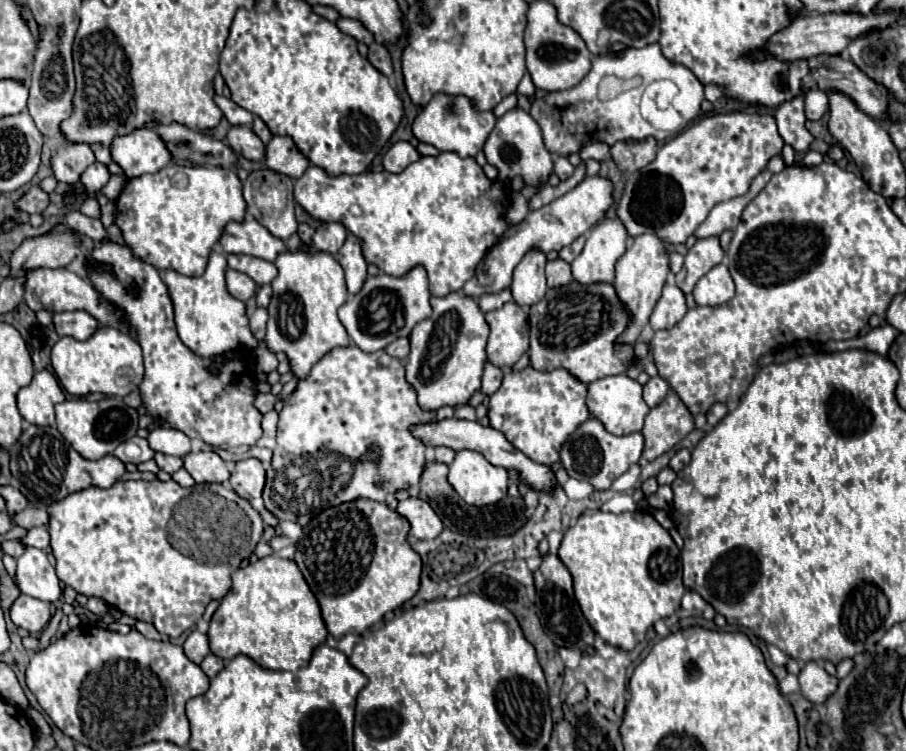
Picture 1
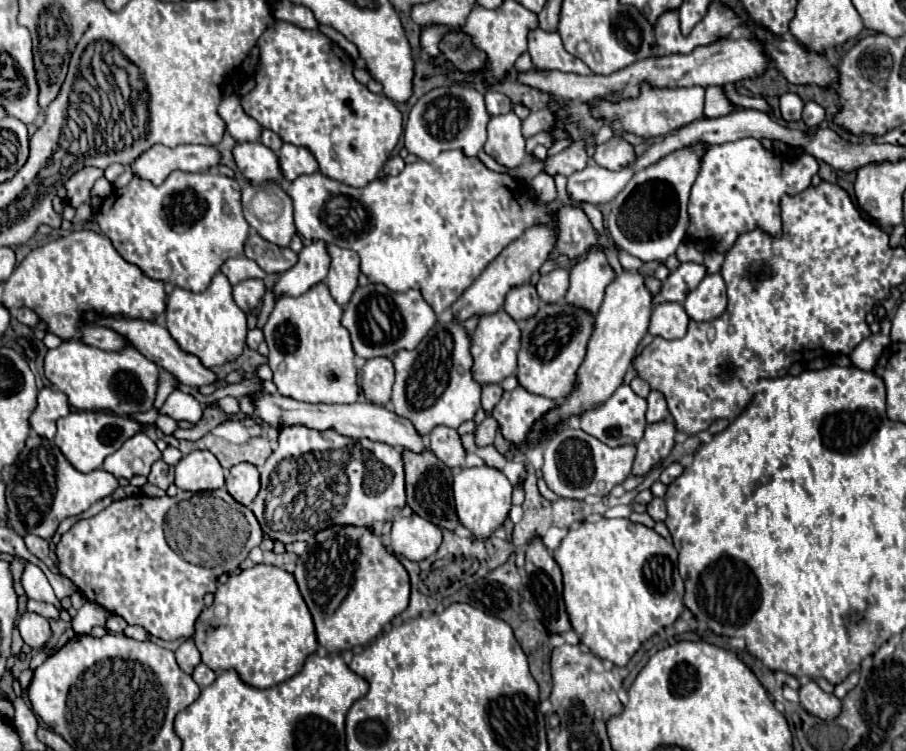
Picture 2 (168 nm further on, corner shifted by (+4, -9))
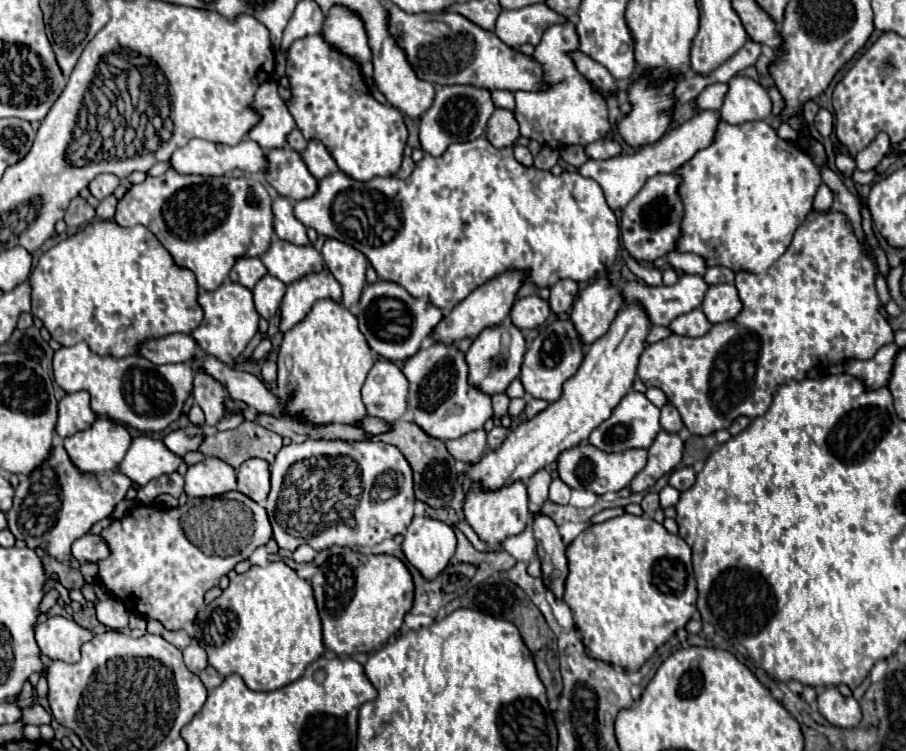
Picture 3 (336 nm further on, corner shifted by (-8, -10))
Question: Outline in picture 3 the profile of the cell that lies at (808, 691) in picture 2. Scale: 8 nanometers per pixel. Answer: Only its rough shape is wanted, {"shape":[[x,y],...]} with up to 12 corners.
{"shape":[[835,686],[817,696],[827,722],[853,728],[861,720],[855,698],[845,698]]}

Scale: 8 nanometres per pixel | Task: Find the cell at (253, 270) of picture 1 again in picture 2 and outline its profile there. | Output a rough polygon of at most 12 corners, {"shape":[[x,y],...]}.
{"shape":[[245,255],[231,257],[221,271],[231,285],[265,279],[265,271]]}

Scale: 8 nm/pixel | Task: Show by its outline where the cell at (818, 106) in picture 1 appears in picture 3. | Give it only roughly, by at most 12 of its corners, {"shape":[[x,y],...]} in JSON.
{"shape":[[825,108],[817,112],[815,128],[821,136],[831,136],[833,114]]}

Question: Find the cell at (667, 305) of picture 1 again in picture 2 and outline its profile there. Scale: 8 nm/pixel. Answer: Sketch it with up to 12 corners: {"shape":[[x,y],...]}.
{"shape":[[681,303],[653,307],[649,333],[679,339],[689,315]]}

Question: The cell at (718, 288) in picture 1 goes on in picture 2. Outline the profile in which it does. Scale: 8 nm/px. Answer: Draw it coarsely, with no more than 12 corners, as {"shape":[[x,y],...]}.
{"shape":[[705,275],[683,303],[693,321],[713,321],[727,307],[725,281]]}

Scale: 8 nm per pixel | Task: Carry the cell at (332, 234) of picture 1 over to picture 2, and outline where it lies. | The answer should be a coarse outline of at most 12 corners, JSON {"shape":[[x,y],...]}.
{"shape":[[323,241],[307,243],[273,283],[275,299],[303,295],[325,281]]}

